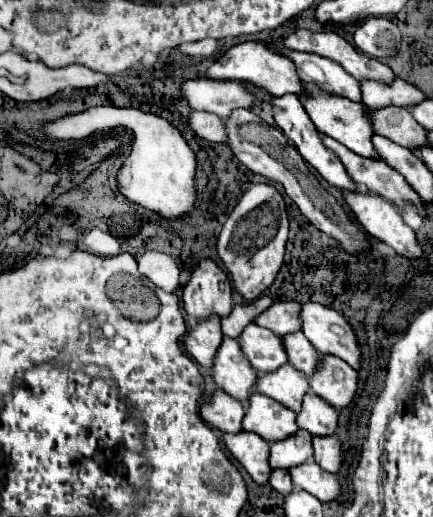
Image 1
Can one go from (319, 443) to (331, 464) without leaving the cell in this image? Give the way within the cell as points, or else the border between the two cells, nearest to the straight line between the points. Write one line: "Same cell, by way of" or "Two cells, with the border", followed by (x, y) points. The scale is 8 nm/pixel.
Same cell, by way of (326, 444)

